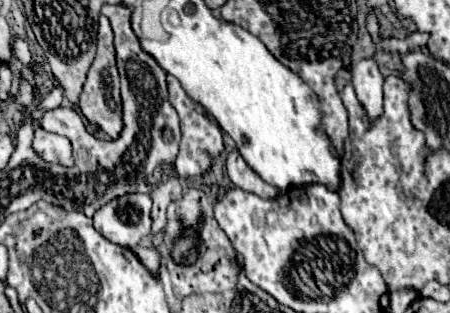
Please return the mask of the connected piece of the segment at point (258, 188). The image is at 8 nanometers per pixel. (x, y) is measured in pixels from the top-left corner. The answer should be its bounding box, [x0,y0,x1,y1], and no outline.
[227,150,279,198]

